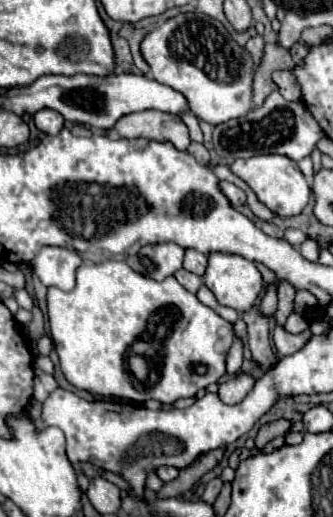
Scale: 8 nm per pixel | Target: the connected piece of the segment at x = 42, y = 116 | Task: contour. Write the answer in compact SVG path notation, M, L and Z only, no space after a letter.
M40 109L34 113L34 123L40 131L48 135L58 135L58 131L64 127L64 117L54 109Z

